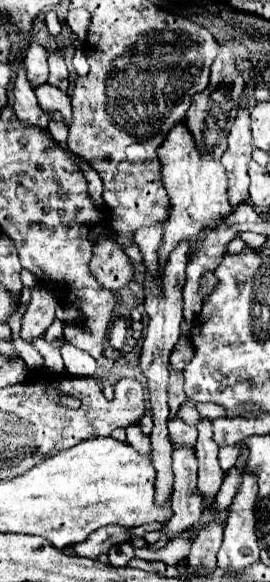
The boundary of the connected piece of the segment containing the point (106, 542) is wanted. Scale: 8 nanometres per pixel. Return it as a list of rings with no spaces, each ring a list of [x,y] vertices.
[[[112,525],[108,529],[98,529],[98,533],[92,533],[92,537],[88,537],[88,541],[70,545],[70,549],[78,555],[78,557],[88,557],[88,559],[98,559],[100,555],[104,555],[112,545],[118,545],[122,541],[128,541],[128,529],[120,529],[118,525]]]

